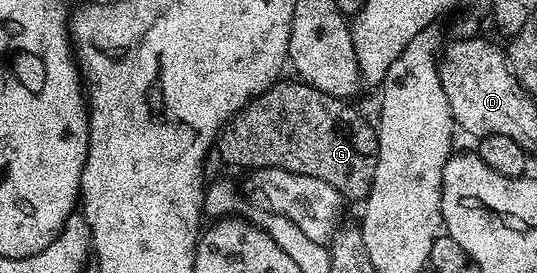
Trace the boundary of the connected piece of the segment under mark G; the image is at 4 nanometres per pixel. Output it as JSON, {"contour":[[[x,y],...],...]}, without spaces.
{"contour":[[[278,81],[268,87],[262,95],[256,95],[251,102],[238,111],[217,136],[216,154],[221,154],[225,163],[233,167],[248,169],[278,167],[295,174],[306,174],[327,181],[346,200],[364,201],[372,187],[377,161],[377,128],[368,123],[352,106],[352,102],[323,93],[309,83]]]}

